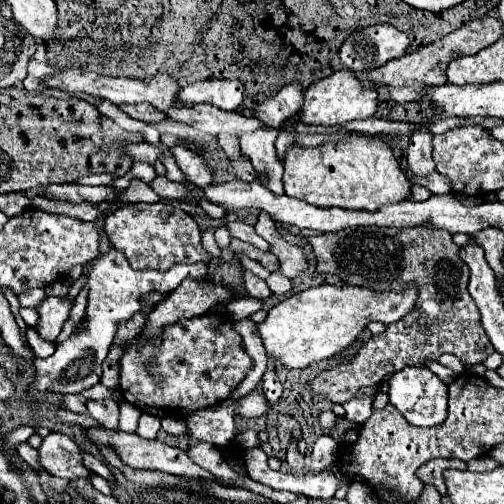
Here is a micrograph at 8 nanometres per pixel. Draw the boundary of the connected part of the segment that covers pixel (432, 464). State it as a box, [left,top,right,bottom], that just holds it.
[417,459,467,497]

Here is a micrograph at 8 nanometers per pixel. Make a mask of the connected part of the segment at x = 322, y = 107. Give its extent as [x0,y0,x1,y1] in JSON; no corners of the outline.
[299,69,377,127]

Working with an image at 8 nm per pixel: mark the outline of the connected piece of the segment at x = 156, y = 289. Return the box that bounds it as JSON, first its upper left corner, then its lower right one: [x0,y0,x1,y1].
[31,247,209,393]

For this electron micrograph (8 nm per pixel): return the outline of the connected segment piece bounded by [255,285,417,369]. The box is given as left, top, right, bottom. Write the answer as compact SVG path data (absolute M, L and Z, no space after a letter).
M317 285L295 293L269 309L265 321L257 323L255 333L263 339L269 361L275 365L281 363L287 369L305 369L311 363L329 359L349 347L369 321L381 321L385 325L399 321L413 309L415 299L415 285L409 285L403 293L375 293L355 285Z

